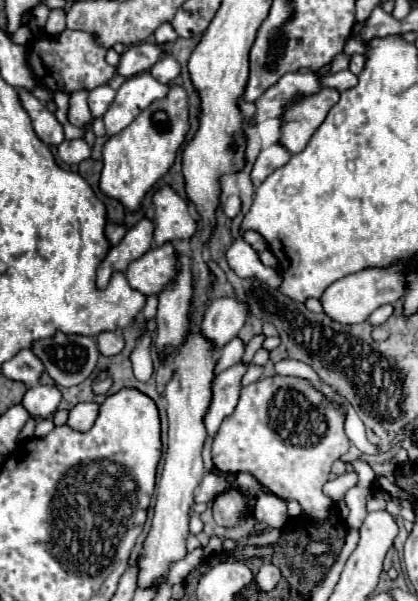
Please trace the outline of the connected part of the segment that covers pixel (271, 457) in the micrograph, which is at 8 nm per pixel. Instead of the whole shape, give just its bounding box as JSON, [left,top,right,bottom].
[213,375,349,521]

